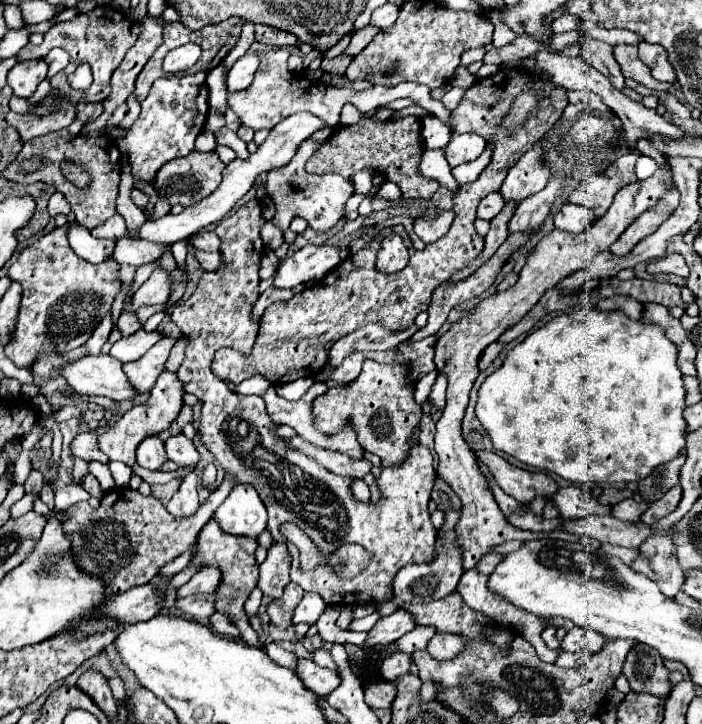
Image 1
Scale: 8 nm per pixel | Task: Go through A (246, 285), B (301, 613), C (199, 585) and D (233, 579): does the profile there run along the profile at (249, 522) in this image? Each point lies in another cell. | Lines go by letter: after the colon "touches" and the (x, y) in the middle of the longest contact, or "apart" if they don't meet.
A: touches (260, 497)
B: apart
C: apart
D: touches (241, 535)

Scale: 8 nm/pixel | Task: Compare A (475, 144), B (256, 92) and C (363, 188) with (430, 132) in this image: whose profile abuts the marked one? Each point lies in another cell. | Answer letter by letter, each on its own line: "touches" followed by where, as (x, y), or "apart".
A: touches (449, 140)
B: touches (440, 119)
C: apart

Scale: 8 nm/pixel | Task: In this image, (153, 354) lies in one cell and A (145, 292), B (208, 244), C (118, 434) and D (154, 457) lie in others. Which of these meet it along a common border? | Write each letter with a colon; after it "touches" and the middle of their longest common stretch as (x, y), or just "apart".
A: apart
B: apart
C: touches (155, 381)
D: apart

